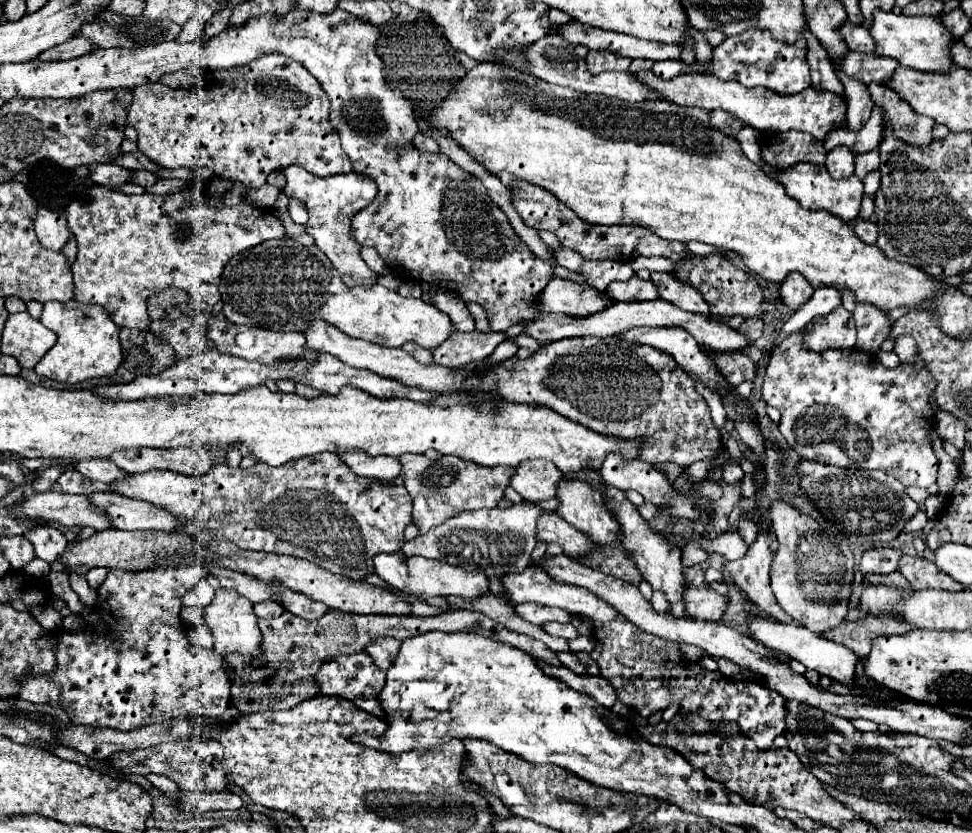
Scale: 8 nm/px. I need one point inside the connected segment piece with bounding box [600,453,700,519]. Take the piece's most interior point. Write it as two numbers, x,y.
637,475

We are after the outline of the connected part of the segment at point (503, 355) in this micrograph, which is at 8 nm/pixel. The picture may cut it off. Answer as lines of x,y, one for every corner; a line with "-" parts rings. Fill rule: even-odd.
504,341
504,343
500,343
500,345
494,349
494,353
488,357
488,363
492,363
492,365
494,365
494,363
502,363
502,361
514,357
516,351
518,351
518,347
516,347
514,343

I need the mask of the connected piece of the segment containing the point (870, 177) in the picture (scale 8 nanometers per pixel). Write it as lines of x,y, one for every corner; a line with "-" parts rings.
870,171
863,179
864,193
874,195
880,189
880,171

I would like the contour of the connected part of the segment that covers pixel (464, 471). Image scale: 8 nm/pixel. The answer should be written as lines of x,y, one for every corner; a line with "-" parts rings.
406,453
400,455
400,465
404,487
412,495
414,503
412,523
422,535
462,511
496,507
496,503
504,497
504,489
510,485
510,477
514,475
512,467
482,467
452,455
442,455
440,459
430,461
426,455

